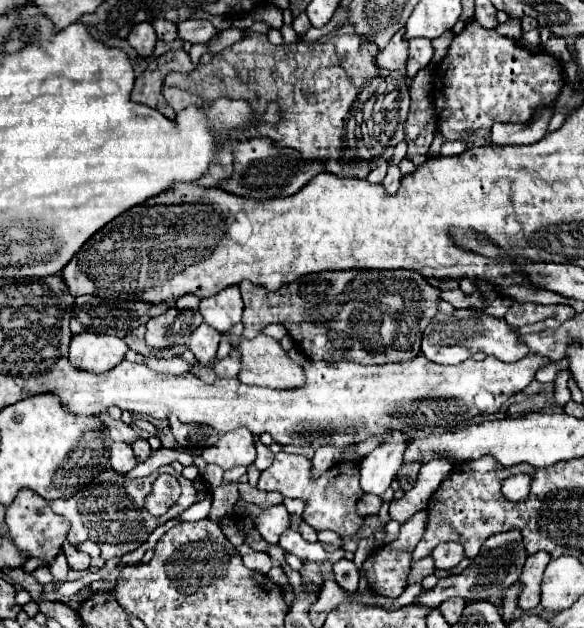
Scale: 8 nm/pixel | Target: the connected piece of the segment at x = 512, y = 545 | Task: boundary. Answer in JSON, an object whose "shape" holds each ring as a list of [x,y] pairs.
{"shape":[[[509,530],[509,532],[501,532],[495,534],[491,538],[487,538],[481,546],[481,552],[471,560],[471,564],[467,566],[465,572],[451,576],[451,578],[443,578],[437,582],[435,588],[423,590],[413,604],[421,604],[421,606],[439,606],[445,598],[453,598],[453,596],[461,596],[465,600],[477,602],[477,600],[491,600],[495,596],[501,596],[505,590],[505,586],[513,584],[515,580],[519,580],[523,564],[527,560],[527,550],[523,546],[523,536],[519,530]]]}

